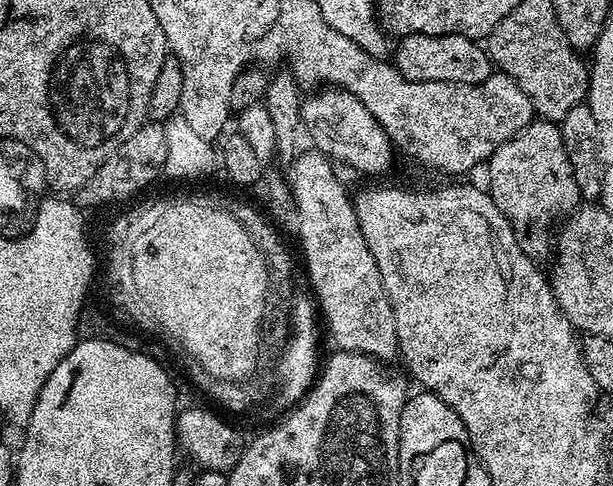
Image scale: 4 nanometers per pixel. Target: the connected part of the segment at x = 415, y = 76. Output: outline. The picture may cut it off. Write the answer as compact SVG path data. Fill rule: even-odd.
M414 34L401 37L398 44L400 47L396 50L394 65L409 82L454 82L461 86L481 86L494 73L487 49L479 41L461 34L436 37Z

